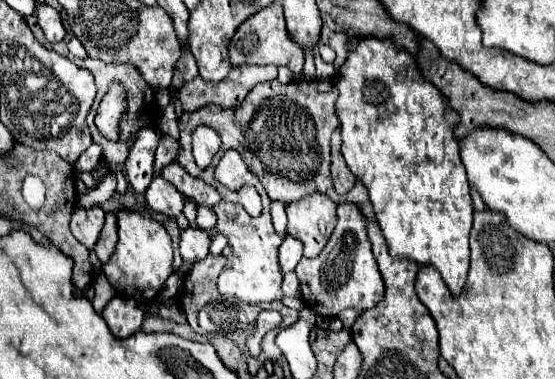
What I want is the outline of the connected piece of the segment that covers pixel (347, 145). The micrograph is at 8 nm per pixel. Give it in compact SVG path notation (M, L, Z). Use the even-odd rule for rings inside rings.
M365 37L359 41L357 49L349 53L347 61L343 63L343 67L339 69L339 77L337 77L337 89L339 89L339 101L337 101L337 115L341 121L341 153L345 157L347 167L353 171L353 175L357 175L357 179L361 179L361 183L367 187L377 223L381 227L381 233L387 241L389 247L389 255L391 257L407 257L411 261L415 261L419 267L423 265L431 265L435 267L443 281L447 283L451 295L459 295L465 279L467 279L467 271L469 271L469 233L471 233L471 223L473 223L473 203L471 203L471 195L469 195L469 183L465 177L465 169L459 157L459 143L453 135L453 125L455 121L459 121L457 113L447 109L447 101L445 97L439 93L439 89L435 89L435 85L431 85L429 81L423 79L423 75L419 73L413 57L405 51L405 49L395 49L395 45L391 41L379 41L375 37Z

